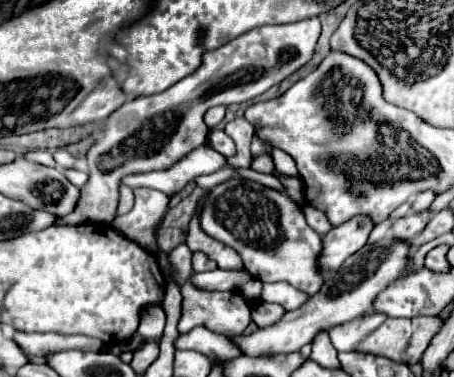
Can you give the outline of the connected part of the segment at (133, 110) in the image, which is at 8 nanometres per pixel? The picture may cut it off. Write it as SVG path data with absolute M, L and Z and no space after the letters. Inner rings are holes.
M319 18L301 20L295 24L253 28L221 48L205 52L201 68L165 92L125 102L107 118L101 138L87 152L89 182L81 188L77 208L57 224L81 224L85 220L111 224L111 220L117 216L119 182L123 176L139 172L139 168L171 168L187 152L205 142L207 126L203 124L203 114L209 108L253 100L291 76L311 60L319 34ZM97 200L107 200L107 204L99 206Z

